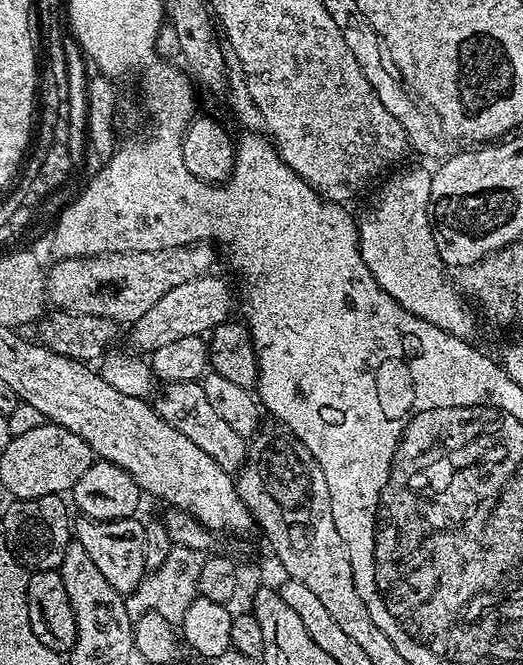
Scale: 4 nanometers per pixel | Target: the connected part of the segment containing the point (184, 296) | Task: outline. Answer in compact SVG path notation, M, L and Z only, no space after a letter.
M209 274L195 276L190 282L182 282L182 286L174 286L167 294L162 294L142 318L138 318L130 326L132 344L141 348L141 353L151 353L153 348L166 346L166 342L174 342L178 338L204 336L218 324L229 323L232 312L232 288L220 276Z

